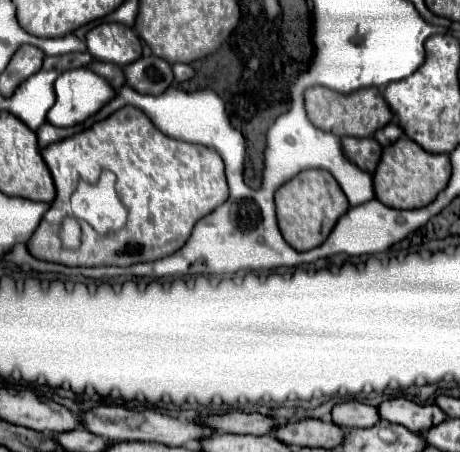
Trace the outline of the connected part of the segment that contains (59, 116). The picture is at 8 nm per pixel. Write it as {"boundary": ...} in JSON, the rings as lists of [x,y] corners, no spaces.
{"boundary":[[[88,68],[62,72],[54,82],[54,92],[56,92],[56,102],[46,116],[48,122],[54,126],[74,126],[78,122],[84,122],[90,114],[98,112],[108,100],[114,98],[114,88],[110,88],[110,84],[104,78],[100,78]]]}

